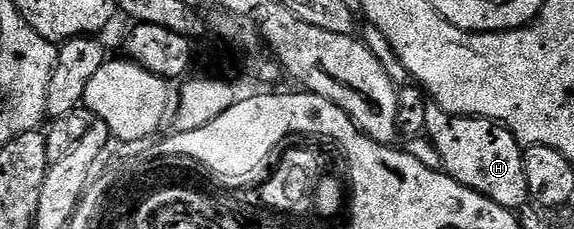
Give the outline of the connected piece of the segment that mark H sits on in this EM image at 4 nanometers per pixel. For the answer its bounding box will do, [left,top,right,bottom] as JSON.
[424,105,529,213]

